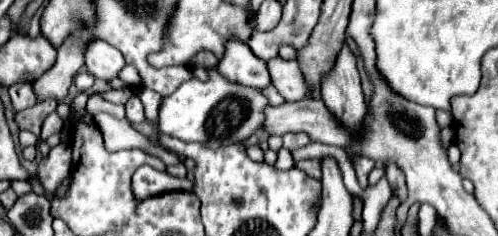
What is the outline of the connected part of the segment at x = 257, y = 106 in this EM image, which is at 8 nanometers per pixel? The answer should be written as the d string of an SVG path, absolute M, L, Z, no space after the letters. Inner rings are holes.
M217 65L209 67L207 75L207 81L186 81L173 95L163 99L159 109L159 131L181 141L205 143L209 149L245 143L261 129L261 113L267 105L267 97L261 89L249 89L247 85L225 81L225 77L217 73Z

